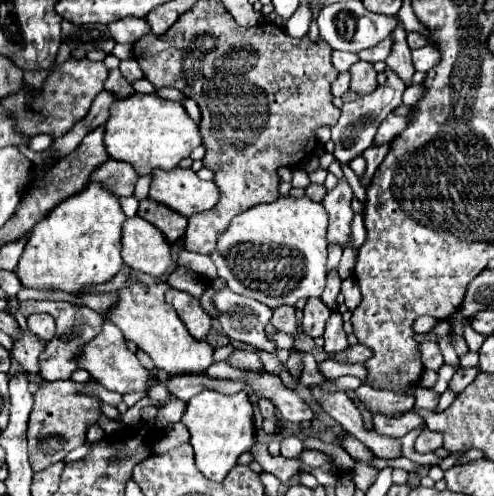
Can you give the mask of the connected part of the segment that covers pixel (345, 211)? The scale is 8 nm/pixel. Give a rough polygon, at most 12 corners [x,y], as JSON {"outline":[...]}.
{"outline":[[346,178],[326,194],[328,242],[346,244],[352,222],[352,188]]}

